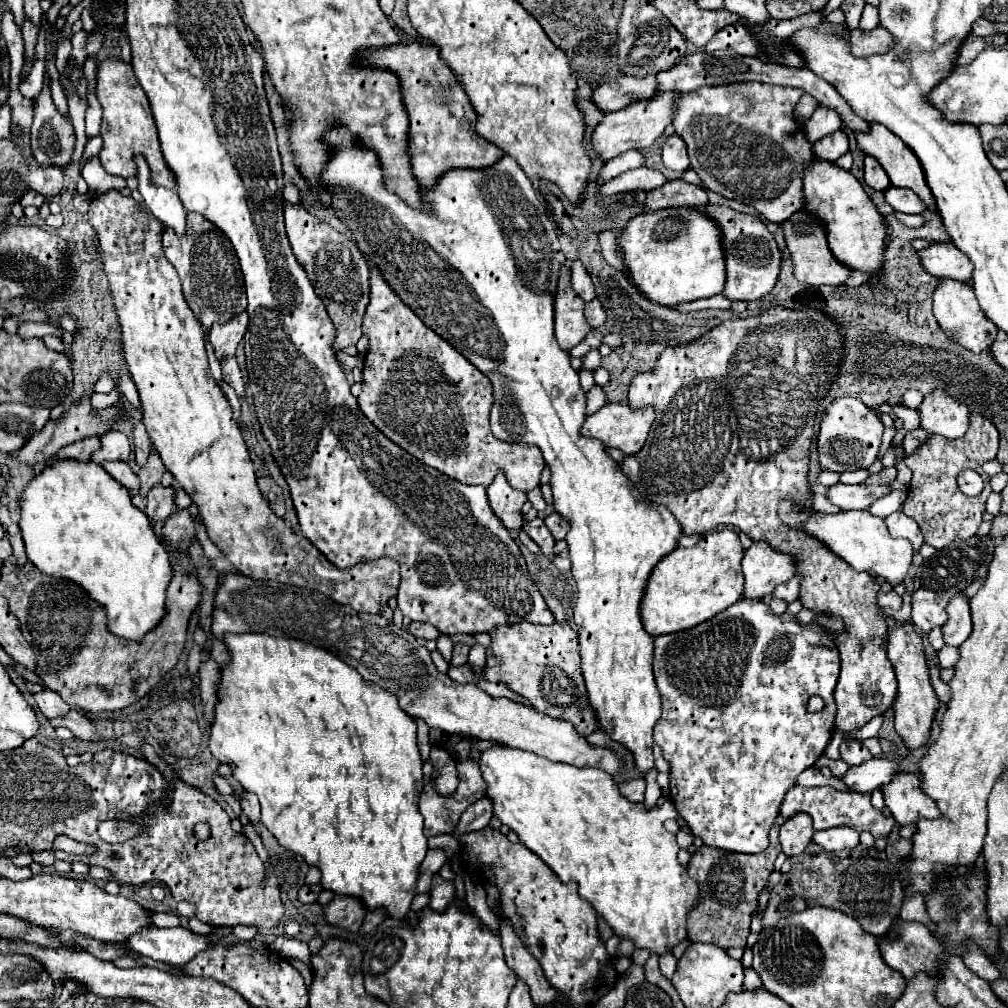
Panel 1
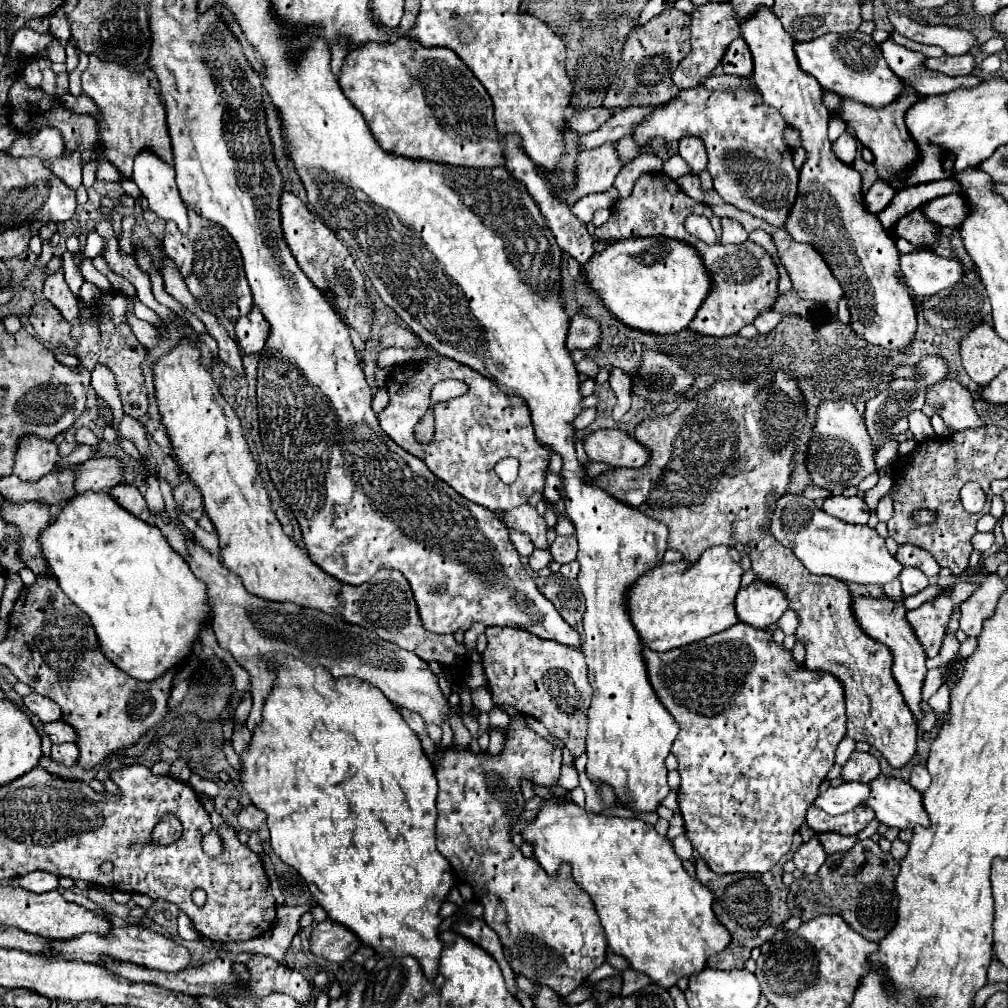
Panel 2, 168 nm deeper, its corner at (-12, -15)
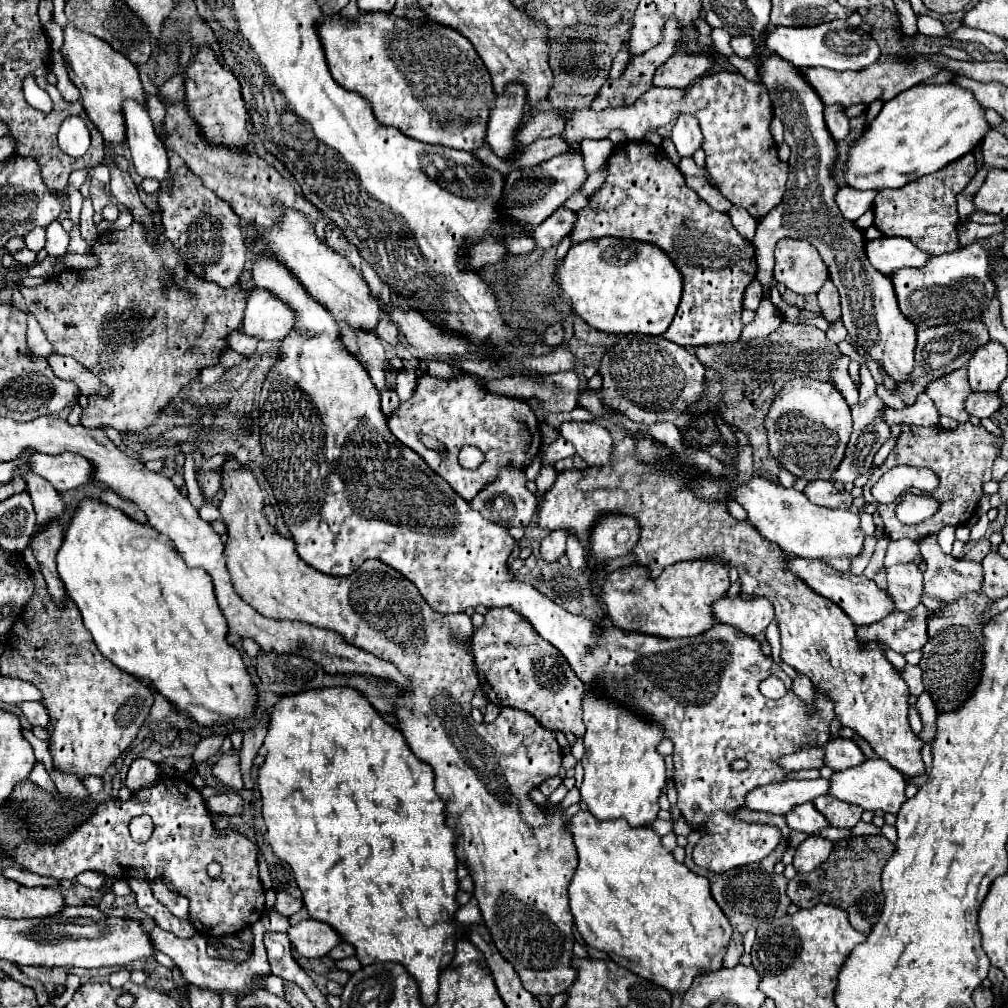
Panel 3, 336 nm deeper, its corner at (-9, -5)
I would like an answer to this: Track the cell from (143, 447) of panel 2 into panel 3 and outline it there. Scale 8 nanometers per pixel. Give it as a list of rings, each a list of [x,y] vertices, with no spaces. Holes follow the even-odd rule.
[[[51,353],[47,355],[47,361],[59,379],[75,383],[83,395],[89,395],[93,389],[101,389],[101,385],[97,385],[97,377],[93,377],[93,373],[89,373],[89,369],[85,369],[73,357]]]

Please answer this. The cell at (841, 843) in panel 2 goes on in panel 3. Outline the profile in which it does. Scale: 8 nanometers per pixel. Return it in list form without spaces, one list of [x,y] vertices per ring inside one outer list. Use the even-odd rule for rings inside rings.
[[[813,803],[799,805],[797,809],[789,811],[789,815],[785,815],[785,819],[791,829],[797,829],[805,835],[813,835],[815,831],[827,827],[827,821],[821,817],[821,813],[815,809]]]

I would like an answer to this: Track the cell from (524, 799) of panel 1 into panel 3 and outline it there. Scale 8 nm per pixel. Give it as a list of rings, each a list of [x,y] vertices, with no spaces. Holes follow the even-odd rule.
[[[579,811],[571,817],[569,829],[579,853],[579,867],[569,887],[571,913],[589,947],[605,951],[617,965],[653,981],[671,995],[685,993],[701,973],[723,967],[723,957],[733,935],[729,919],[715,905],[709,881],[691,873],[683,863],[677,863],[675,857],[661,847],[661,839],[651,827],[629,829],[621,819],[599,821],[587,811]]]

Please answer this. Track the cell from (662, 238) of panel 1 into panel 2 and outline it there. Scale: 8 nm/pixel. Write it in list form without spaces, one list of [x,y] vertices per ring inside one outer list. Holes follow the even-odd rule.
[[[632,237],[614,241],[582,265],[592,289],[622,323],[654,333],[678,333],[696,317],[714,281],[700,253],[686,241],[668,237]]]

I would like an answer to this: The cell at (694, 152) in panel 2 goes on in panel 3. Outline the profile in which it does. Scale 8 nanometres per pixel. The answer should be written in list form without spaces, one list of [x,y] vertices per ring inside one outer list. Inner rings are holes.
[[[679,115],[671,131],[671,141],[679,157],[691,157],[701,147],[701,129],[691,115]]]

